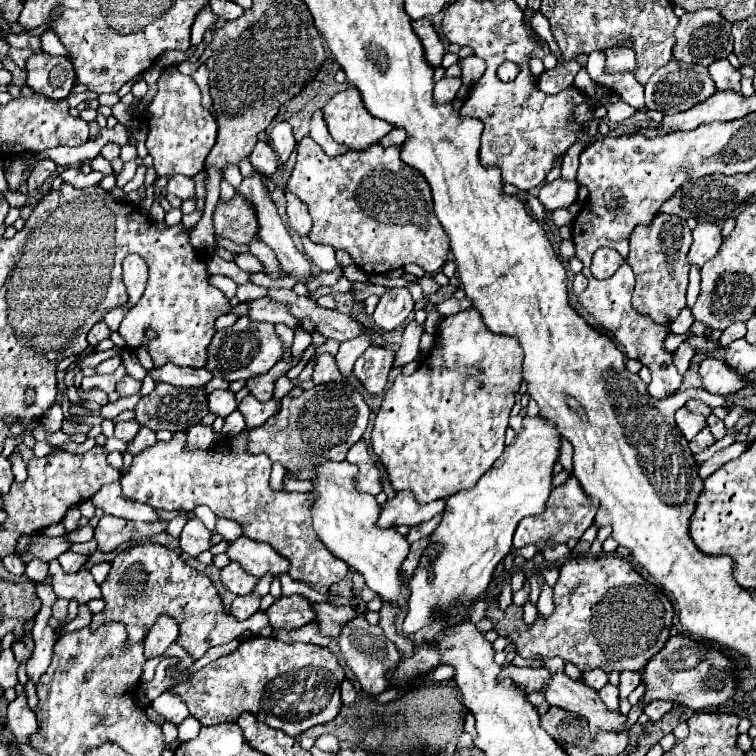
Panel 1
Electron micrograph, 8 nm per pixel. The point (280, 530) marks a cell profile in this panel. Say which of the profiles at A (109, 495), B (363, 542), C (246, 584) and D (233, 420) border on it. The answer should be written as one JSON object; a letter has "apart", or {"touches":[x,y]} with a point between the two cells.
{"A":{"touches":[134,499]},"B":{"touches":[322,541]},"C":"apart","D":{"touches":[241,430]}}

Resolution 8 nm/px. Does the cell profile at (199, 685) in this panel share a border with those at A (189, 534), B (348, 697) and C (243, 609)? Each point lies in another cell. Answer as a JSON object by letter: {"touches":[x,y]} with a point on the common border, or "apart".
{"A":"apart","B":{"touches":[340,692]},"C":"apart"}

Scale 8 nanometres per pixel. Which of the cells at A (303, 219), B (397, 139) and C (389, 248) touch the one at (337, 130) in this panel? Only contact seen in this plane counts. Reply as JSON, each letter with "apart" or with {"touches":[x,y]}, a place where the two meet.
{"A":"apart","B":{"touches":[385,135]},"C":{"touches":[365,148]}}

